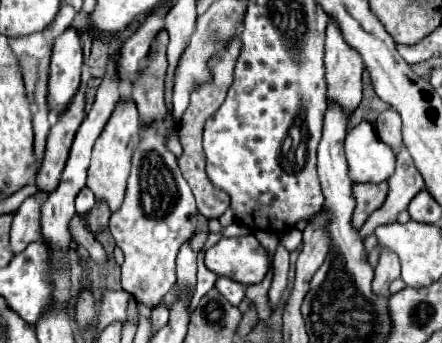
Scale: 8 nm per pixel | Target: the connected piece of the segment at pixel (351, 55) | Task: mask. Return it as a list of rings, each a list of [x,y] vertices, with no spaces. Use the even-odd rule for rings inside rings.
[[[334,22],[326,28],[326,84],[328,84],[328,102],[336,102],[342,106],[344,114],[352,116],[362,100],[362,58],[356,50],[352,50],[344,38],[340,38],[340,30]]]

